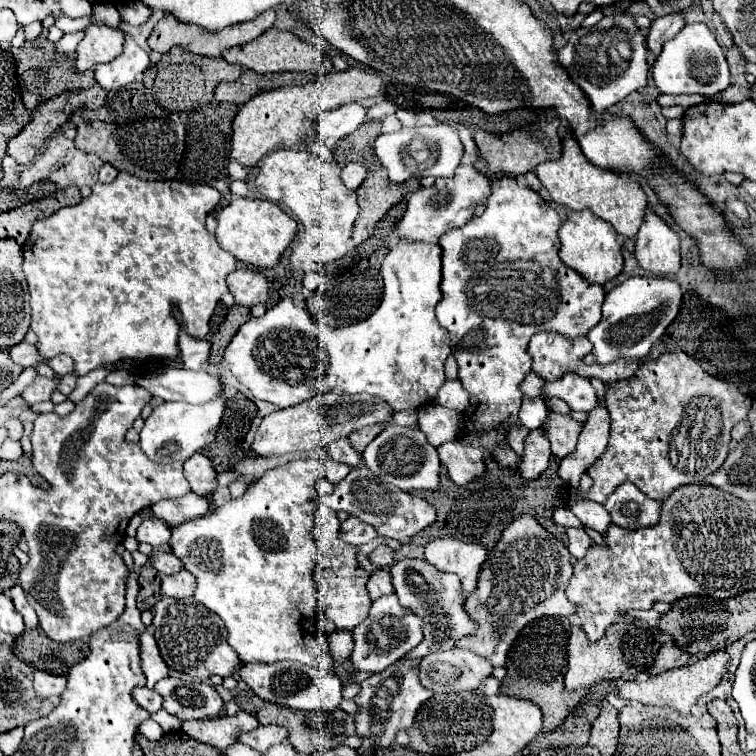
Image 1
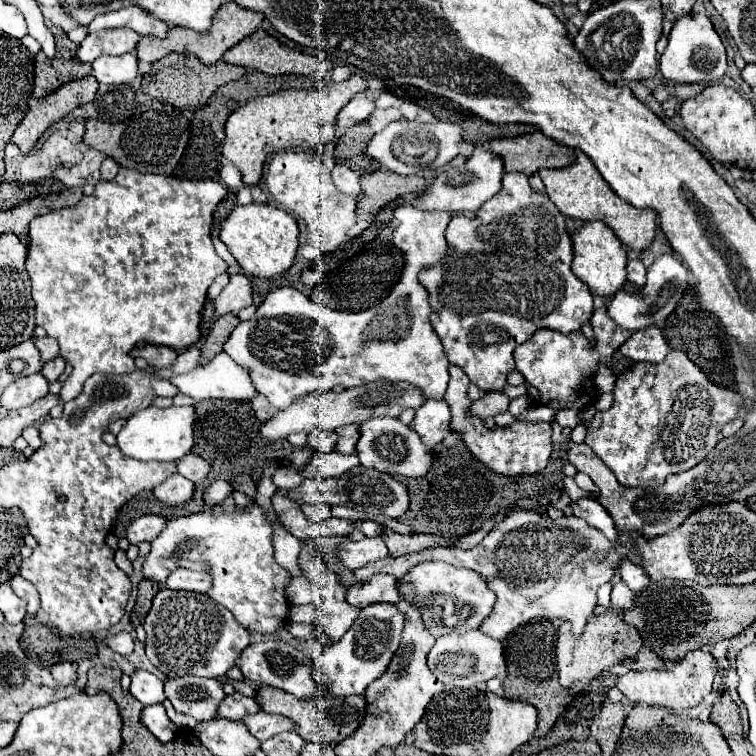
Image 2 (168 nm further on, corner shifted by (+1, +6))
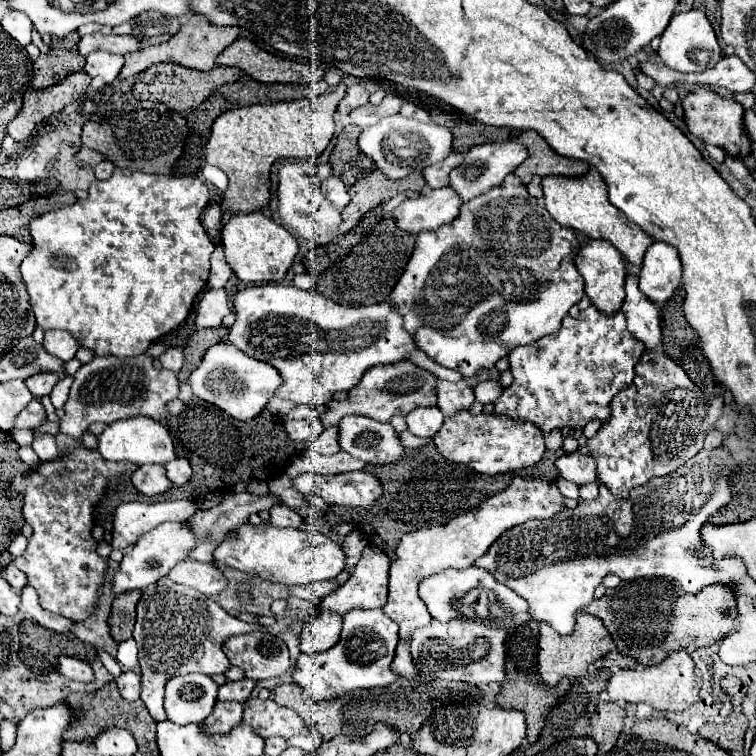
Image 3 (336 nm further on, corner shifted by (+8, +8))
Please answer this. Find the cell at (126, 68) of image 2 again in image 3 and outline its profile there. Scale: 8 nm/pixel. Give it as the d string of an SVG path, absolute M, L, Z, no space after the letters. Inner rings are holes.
M94 52L86 58L86 66L84 70L94 78L100 76L104 82L114 82L120 76L124 64L124 56L118 54L110 54L110 52Z

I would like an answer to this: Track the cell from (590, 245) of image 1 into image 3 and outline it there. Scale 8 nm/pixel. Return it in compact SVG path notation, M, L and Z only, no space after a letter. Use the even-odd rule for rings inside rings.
M588 240L574 258L578 272L584 278L584 292L598 306L602 312L618 312L624 302L624 276L626 276L626 262L624 256L606 240Z

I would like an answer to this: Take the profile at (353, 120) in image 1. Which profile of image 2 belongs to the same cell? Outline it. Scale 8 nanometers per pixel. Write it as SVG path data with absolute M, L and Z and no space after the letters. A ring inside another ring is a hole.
M357 94L343 110L341 114L337 116L337 126L339 128L349 128L349 126L355 126L359 122L365 122L371 112L375 110L375 102L365 98L363 94Z

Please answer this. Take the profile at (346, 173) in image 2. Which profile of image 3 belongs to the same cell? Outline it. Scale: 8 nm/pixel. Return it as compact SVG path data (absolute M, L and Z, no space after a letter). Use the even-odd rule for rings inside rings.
M328 176L324 182L322 182L322 192L326 194L326 198L338 208L342 210L348 200L350 200L350 194L348 194L348 188L346 184L338 178L338 176Z

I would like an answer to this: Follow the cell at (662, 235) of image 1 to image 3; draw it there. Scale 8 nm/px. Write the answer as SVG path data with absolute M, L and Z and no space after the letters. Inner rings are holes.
M634 274L626 276L626 300L622 312L628 320L628 330L632 336L646 344L646 350L652 350L660 344L660 316L654 302L650 302L638 288L638 278Z

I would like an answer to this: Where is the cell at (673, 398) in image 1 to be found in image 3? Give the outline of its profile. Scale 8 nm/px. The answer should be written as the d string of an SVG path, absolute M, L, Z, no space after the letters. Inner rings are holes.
M644 352L640 362L636 364L636 378L630 386L622 388L610 402L610 420L602 424L602 428L596 432L594 438L586 442L586 448L590 456L596 460L598 476L608 486L608 490L614 496L626 498L626 494L646 484L654 476L666 476L674 472L678 466L688 462L694 454L698 454L704 446L704 438L708 430L714 426L714 422L724 412L724 398L712 396L704 390L700 390L684 372L680 364L676 364L672 358L668 358L664 352Z

